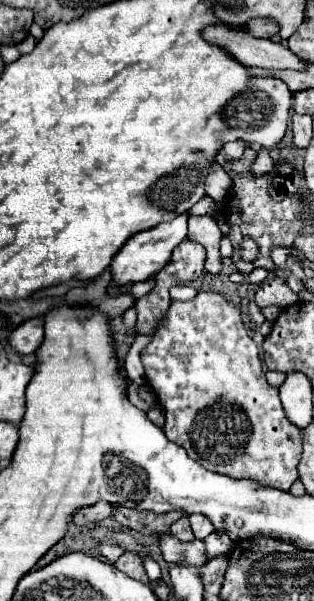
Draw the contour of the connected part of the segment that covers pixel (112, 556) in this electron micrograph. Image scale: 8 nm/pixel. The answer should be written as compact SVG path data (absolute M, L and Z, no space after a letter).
M101 545L101 555L103 555L105 559L109 559L111 563L115 563L123 553L125 553L125 551L123 551L123 547L119 547L119 545Z

